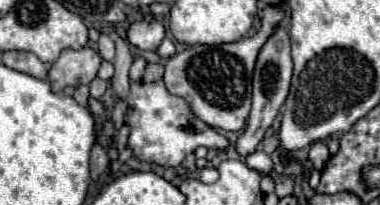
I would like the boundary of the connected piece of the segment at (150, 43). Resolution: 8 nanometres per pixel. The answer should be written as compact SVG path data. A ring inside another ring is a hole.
M154 20L154 22L136 22L128 30L128 42L140 50L158 50L160 42L164 40L164 26Z

